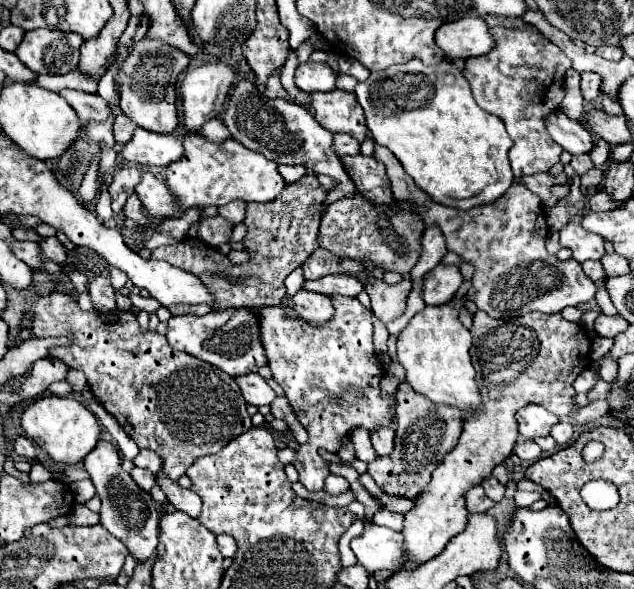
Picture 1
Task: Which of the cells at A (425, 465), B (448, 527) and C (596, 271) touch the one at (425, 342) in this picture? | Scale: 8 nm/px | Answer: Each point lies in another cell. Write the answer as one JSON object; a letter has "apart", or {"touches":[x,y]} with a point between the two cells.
{"A":{"touches":[431,400]},"B":{"touches":[474,376]},"C":"apart"}

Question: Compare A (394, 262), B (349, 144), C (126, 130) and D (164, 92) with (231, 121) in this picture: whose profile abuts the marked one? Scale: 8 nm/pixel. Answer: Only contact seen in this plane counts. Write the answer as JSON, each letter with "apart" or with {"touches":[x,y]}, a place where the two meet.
{"A":{"touches":[337,200]},"B":{"touches":[334,148]},"C":"apart","D":"apart"}

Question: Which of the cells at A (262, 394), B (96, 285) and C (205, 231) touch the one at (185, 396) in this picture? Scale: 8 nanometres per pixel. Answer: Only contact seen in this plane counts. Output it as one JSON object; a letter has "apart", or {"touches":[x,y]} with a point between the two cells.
{"A":{"touches":[240,390]},"B":{"touches":[105,312]},"C":"apart"}

